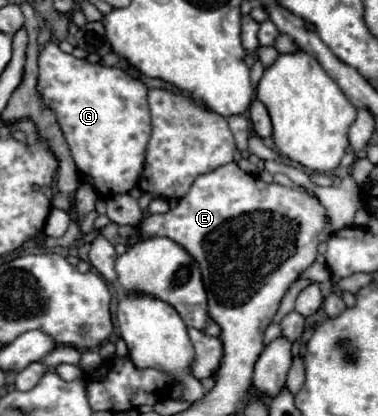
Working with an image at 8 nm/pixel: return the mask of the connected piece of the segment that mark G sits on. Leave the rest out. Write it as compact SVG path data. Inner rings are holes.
M49 42L39 54L37 88L45 104L57 114L77 170L93 178L97 194L109 198L129 192L141 176L143 152L151 134L147 86L119 66L91 64L73 54L65 54L57 44ZM137 106L143 106L145 120L139 120Z

